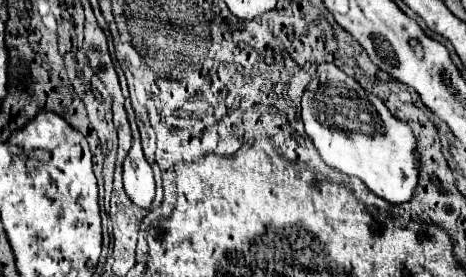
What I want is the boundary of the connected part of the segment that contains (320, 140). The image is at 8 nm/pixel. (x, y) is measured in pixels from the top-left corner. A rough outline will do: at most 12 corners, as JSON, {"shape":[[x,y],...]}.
{"shape":[[338,66],[302,120],[328,166],[390,204],[414,198],[410,126]]}

